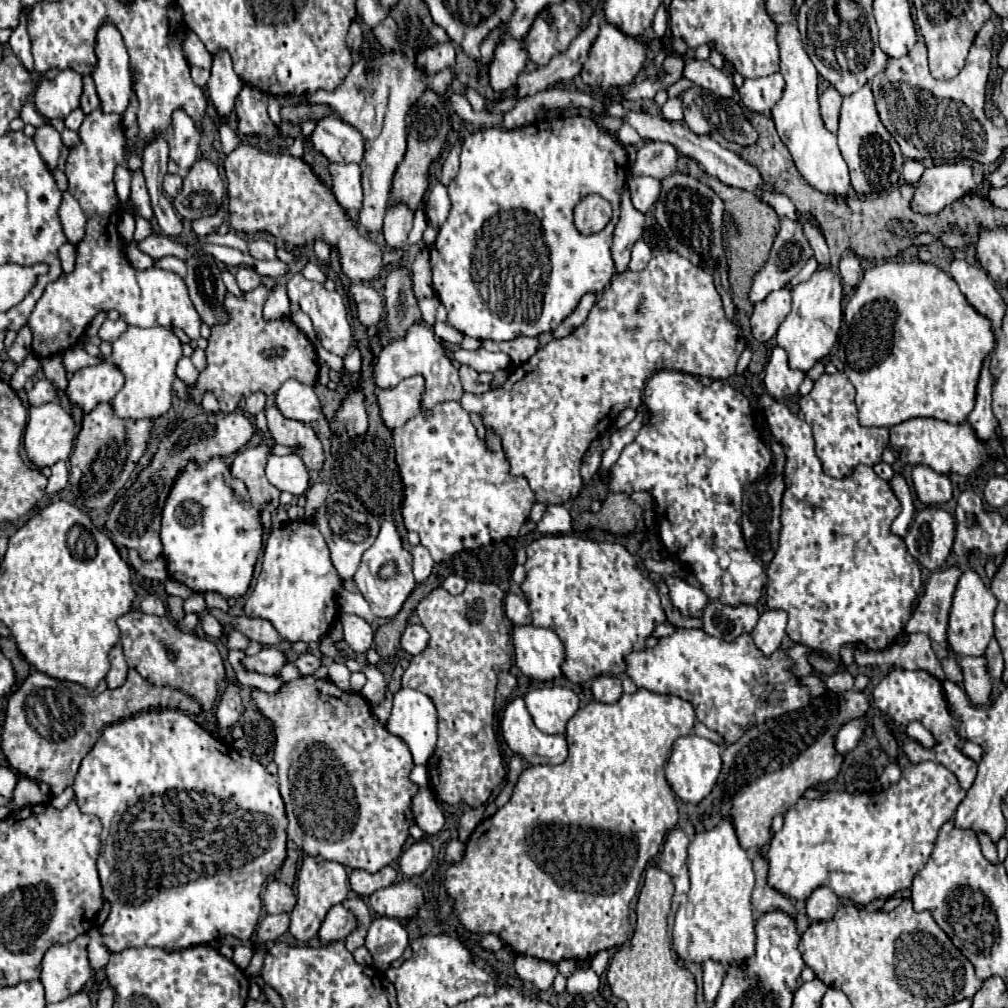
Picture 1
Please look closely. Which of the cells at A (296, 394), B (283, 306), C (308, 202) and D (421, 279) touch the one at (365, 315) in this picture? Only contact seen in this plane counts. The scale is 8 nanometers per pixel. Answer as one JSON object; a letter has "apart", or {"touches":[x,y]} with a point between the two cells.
{"A":"apart","B":"apart","C":{"touches":[362,282]},"D":"apart"}

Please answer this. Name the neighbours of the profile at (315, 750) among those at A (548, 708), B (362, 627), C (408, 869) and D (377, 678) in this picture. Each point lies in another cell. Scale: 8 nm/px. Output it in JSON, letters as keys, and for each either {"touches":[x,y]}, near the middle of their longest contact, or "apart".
{"A":"apart","B":"apart","C":{"touches":[402,851]},"D":{"touches":[365,698]}}

